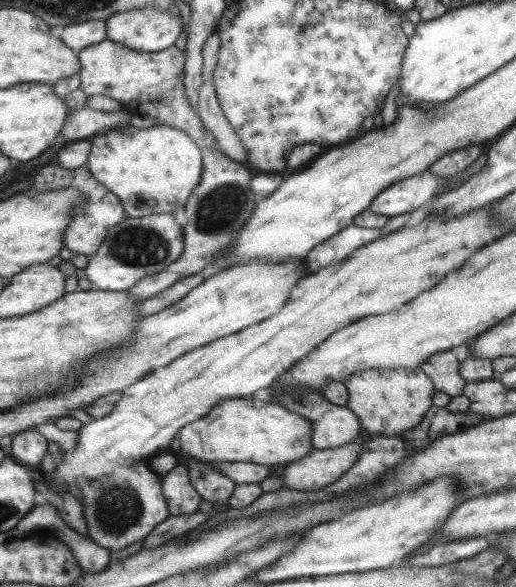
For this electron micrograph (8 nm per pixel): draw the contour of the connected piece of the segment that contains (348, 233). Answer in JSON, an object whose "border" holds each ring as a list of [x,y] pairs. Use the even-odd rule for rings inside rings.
{"border":[[[354,223],[348,225],[345,229],[337,233],[336,236],[330,237],[323,243],[315,246],[303,258],[305,269],[309,271],[308,274],[311,274],[319,271],[319,269],[337,265],[337,263],[349,256],[352,251],[381,237],[379,234],[380,228],[369,229],[359,227]]]}

